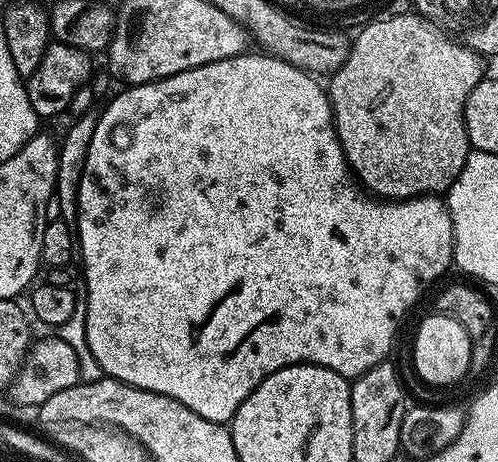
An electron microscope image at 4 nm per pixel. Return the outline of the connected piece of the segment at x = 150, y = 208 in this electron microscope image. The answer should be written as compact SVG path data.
M258 54L234 55L228 59L206 63L197 69L182 71L173 77L165 77L152 83L137 83L128 86L122 95L110 100L106 104L108 107L101 111L98 116L95 132L92 140L89 141L86 174L80 181L77 192L77 198L79 198L77 247L81 252L81 263L83 259L83 275L87 278L87 320L85 320L87 344L93 357L97 357L97 365L101 365L104 376L122 383L129 383L133 387L140 387L146 391L161 393L165 397L173 397L177 401L181 401L181 405L193 409L193 413L197 413L214 423L224 425L230 424L231 418L234 417L241 405L241 401L245 401L245 397L249 397L249 393L253 393L253 389L257 389L257 385L261 385L261 381L265 381L265 377L269 377L286 367L292 367L298 363L315 363L318 367L333 369L348 381L354 381L369 369L384 362L390 356L387 354L390 353L391 346L395 343L399 322L406 317L407 310L422 297L423 290L434 279L439 279L446 273L447 266L450 268L455 258L455 230L446 202L435 193L424 193L414 197L403 197L398 201L388 201L386 198L376 197L364 190L360 180L356 178L351 167L347 164L346 153L343 151L342 141L339 139L333 118L331 96L325 90L324 84L322 87L319 84L322 82L316 76L307 75L301 69L275 58L274 55Z

